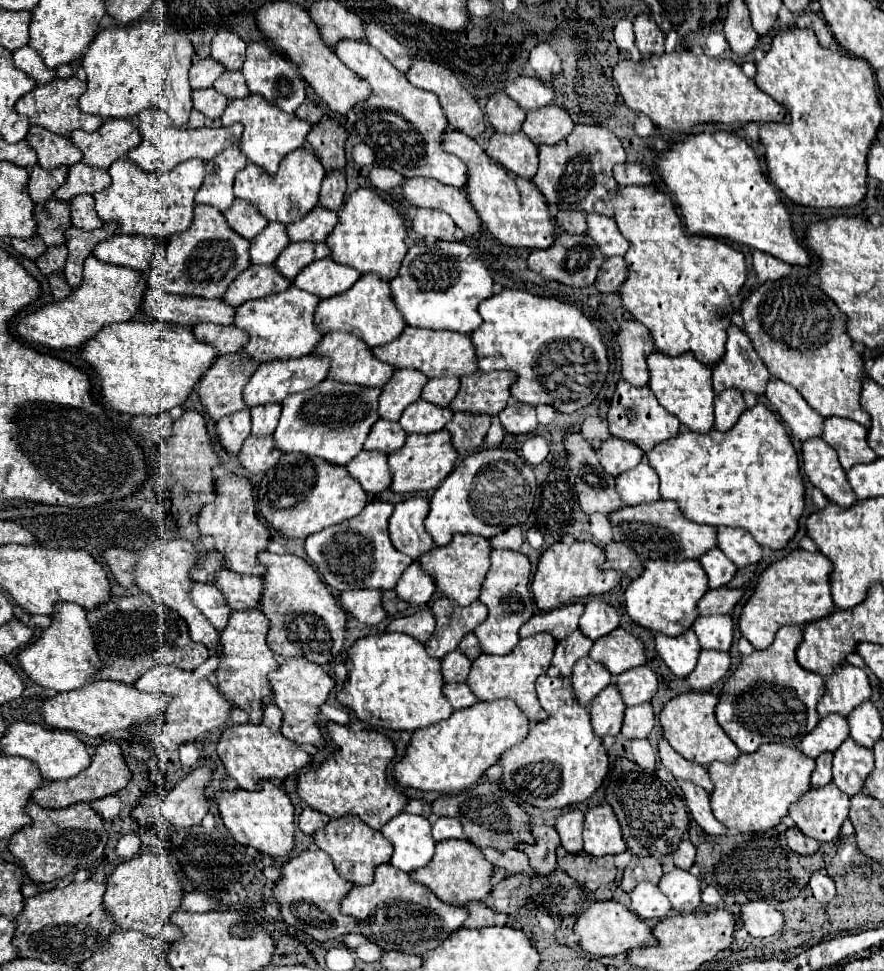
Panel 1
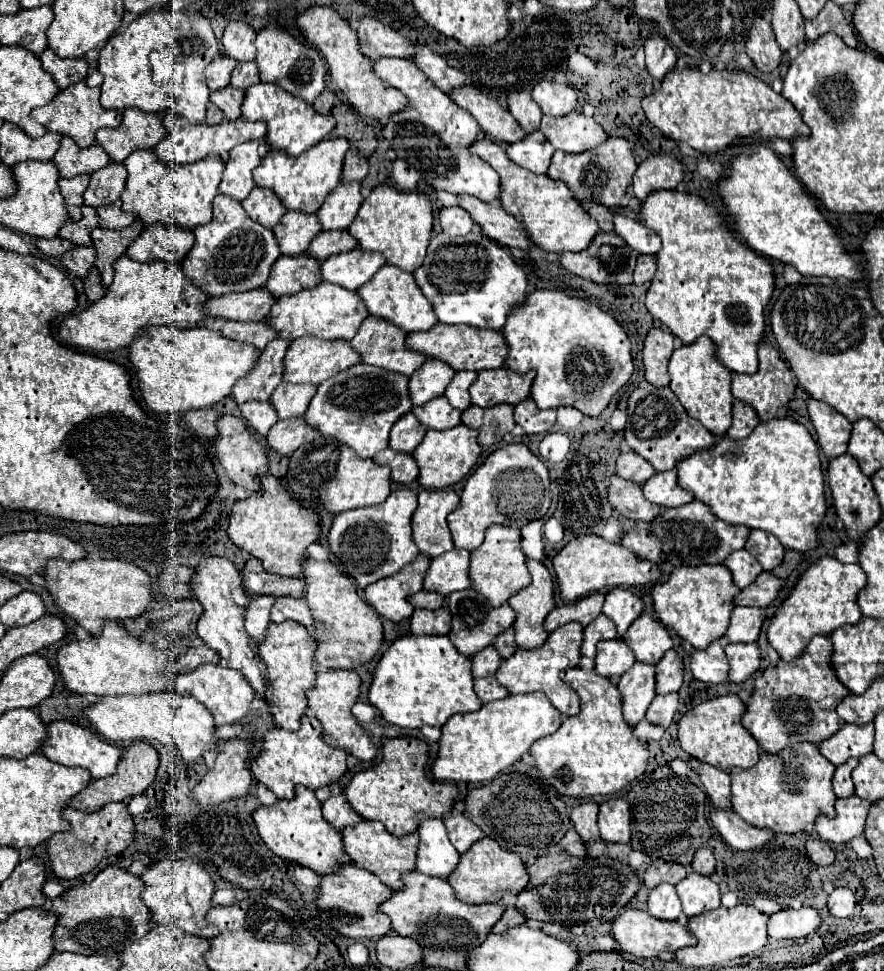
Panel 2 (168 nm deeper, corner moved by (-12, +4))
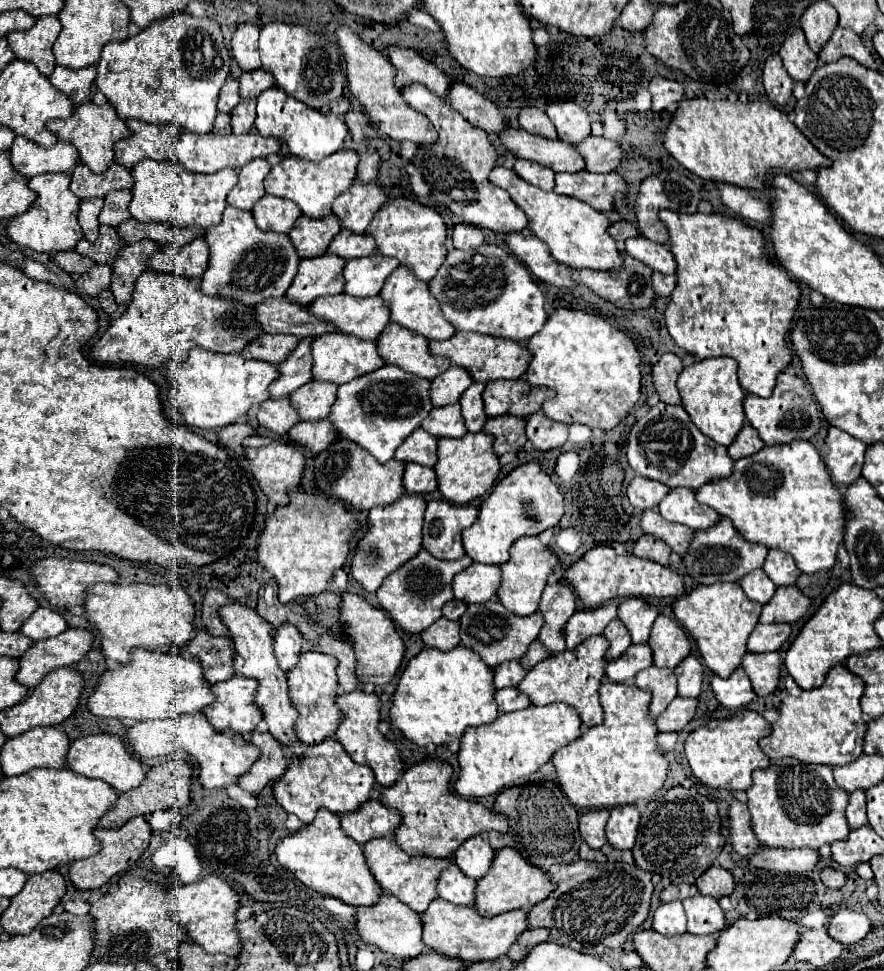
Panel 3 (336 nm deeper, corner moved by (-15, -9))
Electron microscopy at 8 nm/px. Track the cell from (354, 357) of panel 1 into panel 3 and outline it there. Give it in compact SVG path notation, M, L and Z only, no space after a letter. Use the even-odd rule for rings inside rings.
M390 322L384 328L376 344L386 364L396 364L420 378L432 380L452 366L448 358L434 356L428 350L428 338L420 338L420 334L412 334L412 330L396 322Z

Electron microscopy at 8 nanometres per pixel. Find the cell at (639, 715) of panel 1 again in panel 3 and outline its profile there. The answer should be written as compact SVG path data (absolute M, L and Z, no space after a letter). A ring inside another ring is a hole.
M676 696L674 702L656 718L656 726L660 732L680 732L696 714L698 698L680 698Z

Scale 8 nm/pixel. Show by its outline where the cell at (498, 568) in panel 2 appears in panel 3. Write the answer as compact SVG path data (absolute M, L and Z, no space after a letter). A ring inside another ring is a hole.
M534 536L520 538L512 546L512 558L500 566L502 568L502 586L496 594L498 600L518 616L534 614L540 604L540 594L542 594L544 586L548 584L548 576L554 572L556 564L558 564L558 556L548 546L544 546L538 538L534 538Z

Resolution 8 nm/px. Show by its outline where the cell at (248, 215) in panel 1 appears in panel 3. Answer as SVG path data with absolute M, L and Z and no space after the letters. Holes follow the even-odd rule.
M264 196L252 210L254 220L264 232L286 234L292 230L294 222L302 216L302 210L292 200L282 200L276 196Z

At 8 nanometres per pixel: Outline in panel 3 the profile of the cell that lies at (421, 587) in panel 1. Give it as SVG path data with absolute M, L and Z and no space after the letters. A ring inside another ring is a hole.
M474 562L466 570L454 576L454 598L466 604L488 602L500 588L500 566Z

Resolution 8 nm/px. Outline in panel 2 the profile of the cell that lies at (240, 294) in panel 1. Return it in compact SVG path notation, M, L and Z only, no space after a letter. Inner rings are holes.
M281 255L269 273L269 281L263 285L273 293L273 297L281 295L293 295L303 289L311 289L321 283L321 273L319 273L319 261L309 259L303 255L295 257L285 257Z

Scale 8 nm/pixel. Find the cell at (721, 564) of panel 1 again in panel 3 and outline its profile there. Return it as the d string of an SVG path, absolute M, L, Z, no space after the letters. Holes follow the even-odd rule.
M754 570L754 572L746 574L740 580L740 586L750 600L760 602L760 604L766 604L776 592L776 584L764 574L764 570Z

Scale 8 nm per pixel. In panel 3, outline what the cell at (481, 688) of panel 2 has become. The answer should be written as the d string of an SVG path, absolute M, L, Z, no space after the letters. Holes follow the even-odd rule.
M502 688L496 692L496 702L500 706L500 712L516 712L528 708L530 698L526 694L520 694L518 688Z

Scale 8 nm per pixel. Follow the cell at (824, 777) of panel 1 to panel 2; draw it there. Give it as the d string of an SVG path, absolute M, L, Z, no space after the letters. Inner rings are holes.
M853 757L845 763L845 765L839 765L833 773L833 791L837 797L849 797L853 795L855 787L853 787L853 781L851 781L851 771L853 767L857 765L857 761L853 761Z

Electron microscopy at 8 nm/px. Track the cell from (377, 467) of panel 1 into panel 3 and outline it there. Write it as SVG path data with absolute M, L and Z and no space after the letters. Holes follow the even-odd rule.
M406 464L404 488L408 494L428 494L438 488L434 468L424 468L420 464Z

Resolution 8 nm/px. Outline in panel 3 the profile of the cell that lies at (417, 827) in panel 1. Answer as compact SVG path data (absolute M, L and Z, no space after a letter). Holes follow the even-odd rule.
M450 856L452 864L448 866L448 870L442 872L440 880L438 880L438 894L440 898L456 904L456 906L472 906L476 902L476 880L464 876L456 862L454 856Z

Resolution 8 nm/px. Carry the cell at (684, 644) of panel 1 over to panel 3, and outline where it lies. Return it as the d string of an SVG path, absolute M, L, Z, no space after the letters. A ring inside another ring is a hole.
M736 670L732 674L732 678L726 678L726 680L720 676L714 676L712 688L714 688L718 702L732 710L736 710L740 706L748 706L750 702L754 702L758 698L756 692L752 690L752 682L744 670Z

